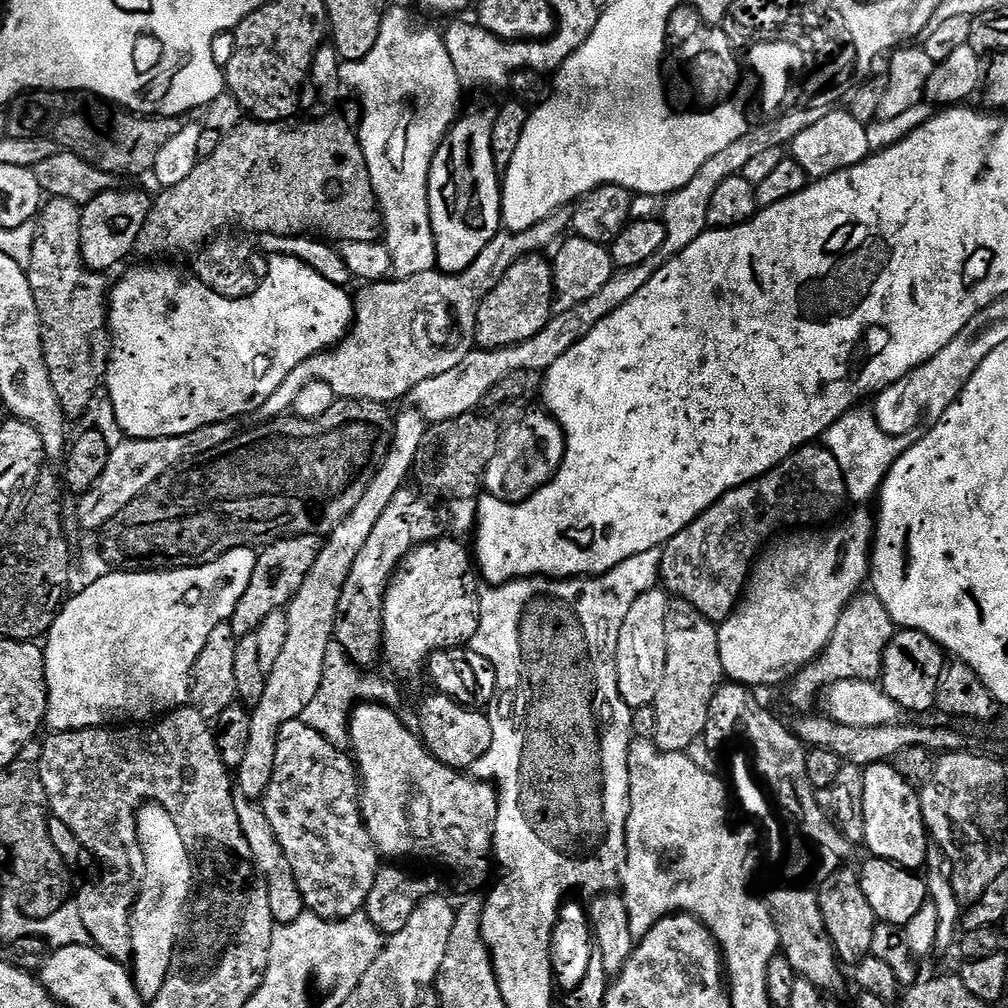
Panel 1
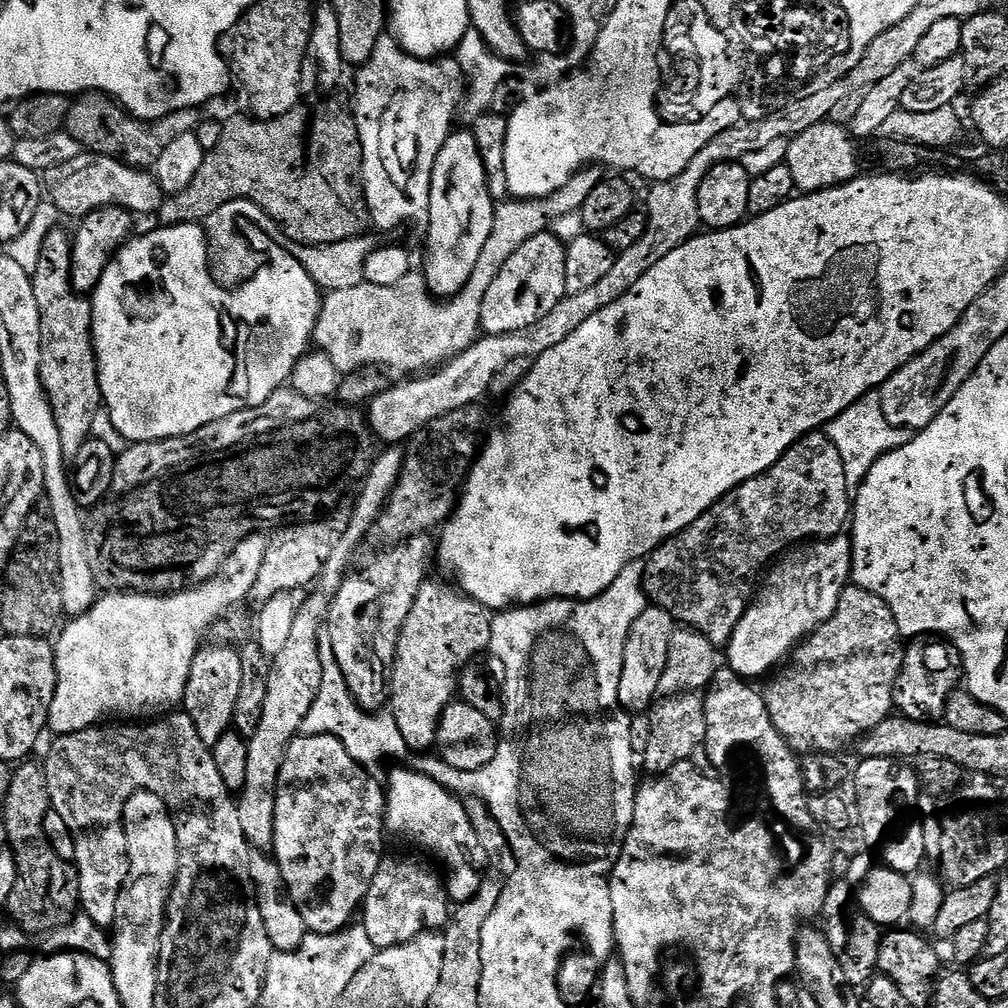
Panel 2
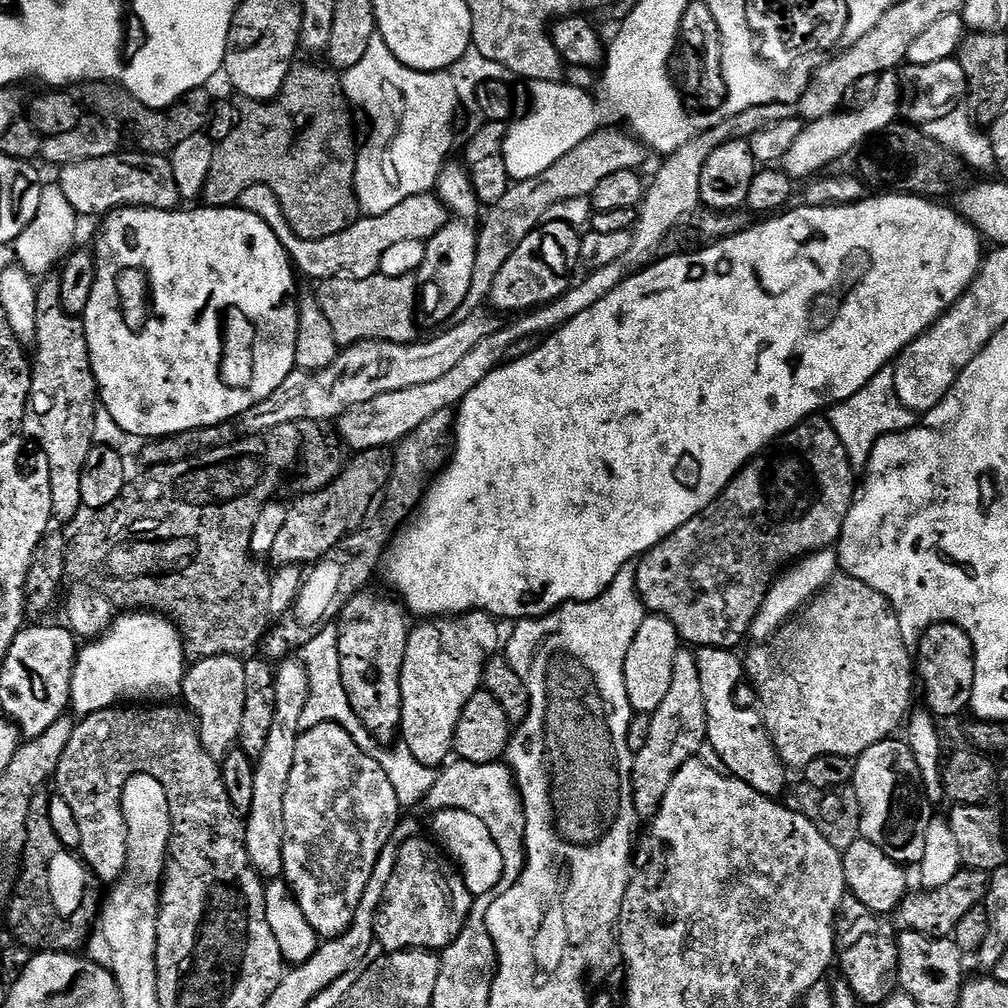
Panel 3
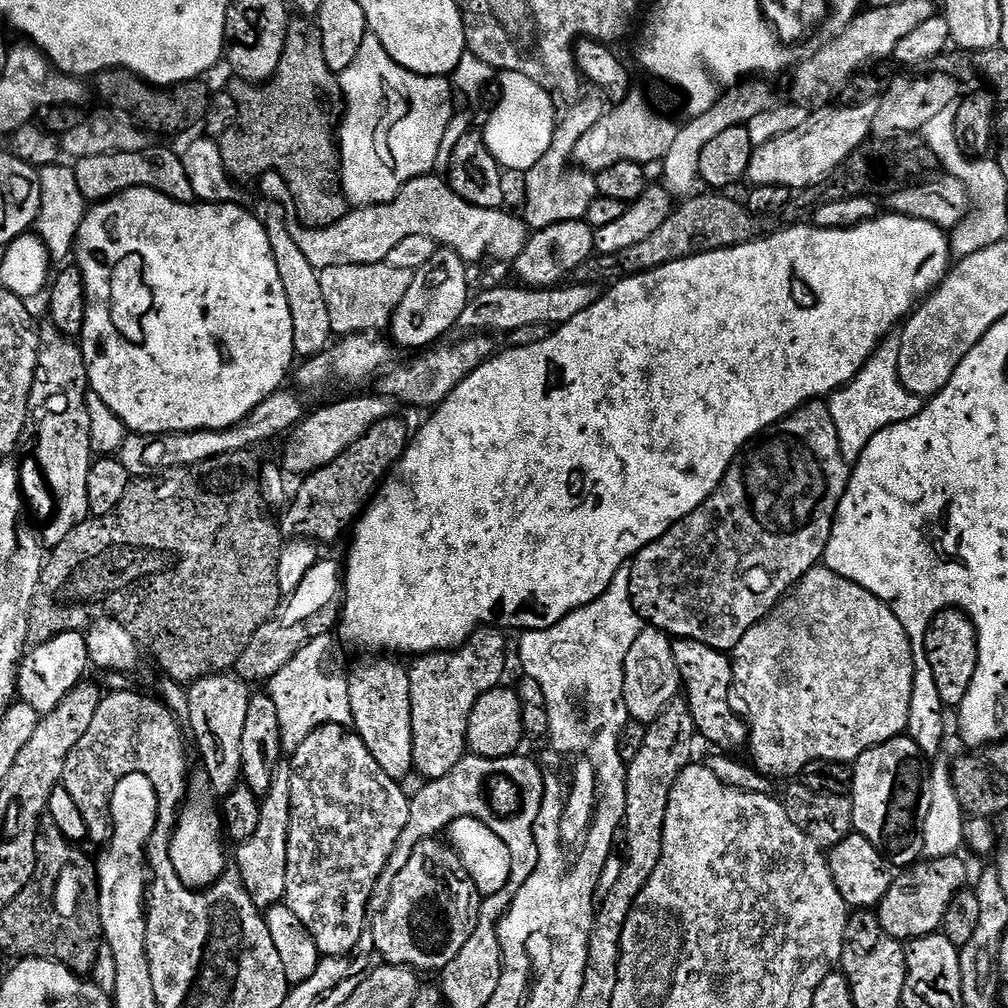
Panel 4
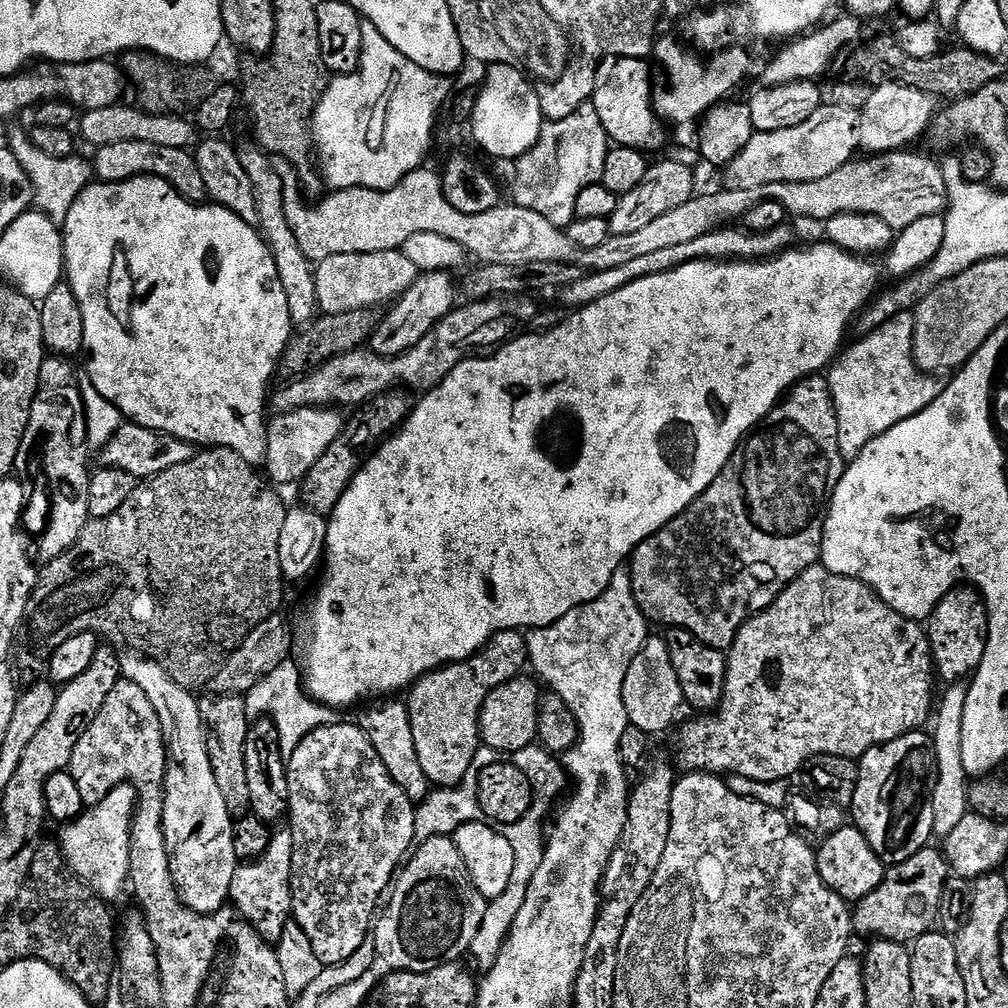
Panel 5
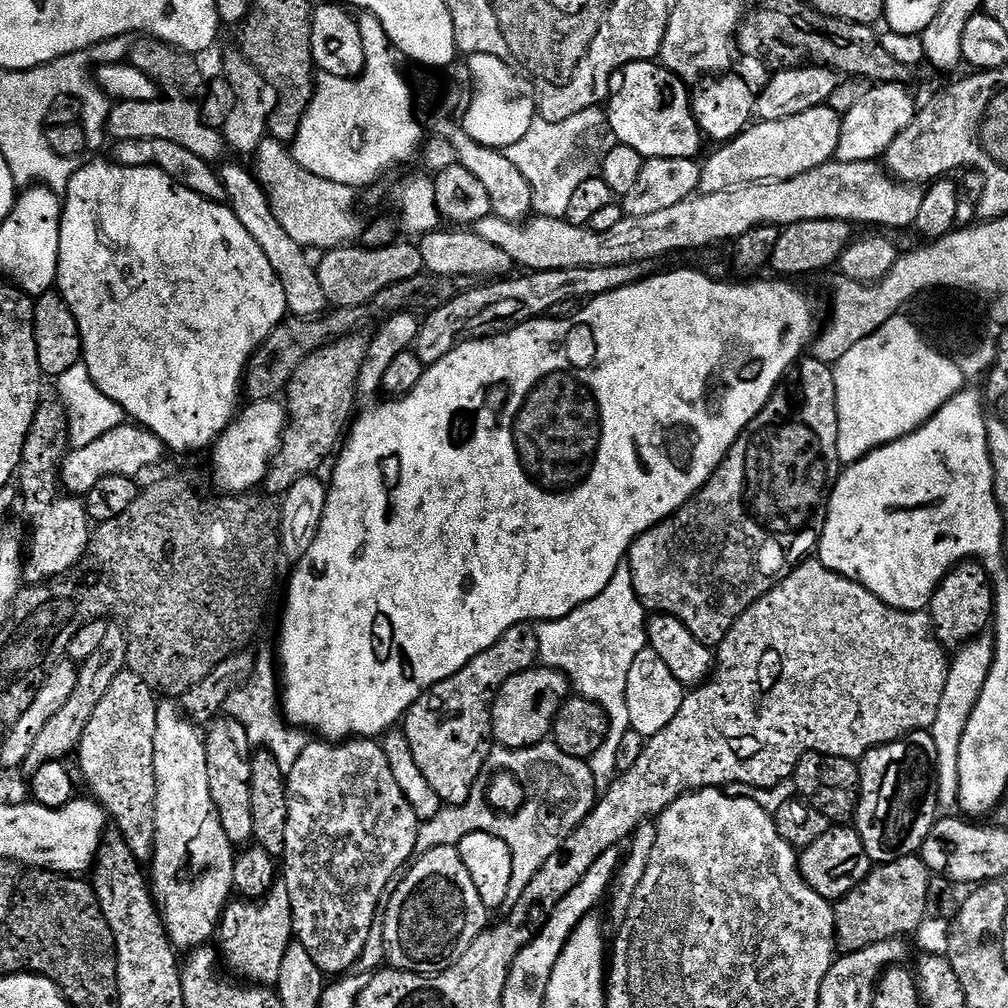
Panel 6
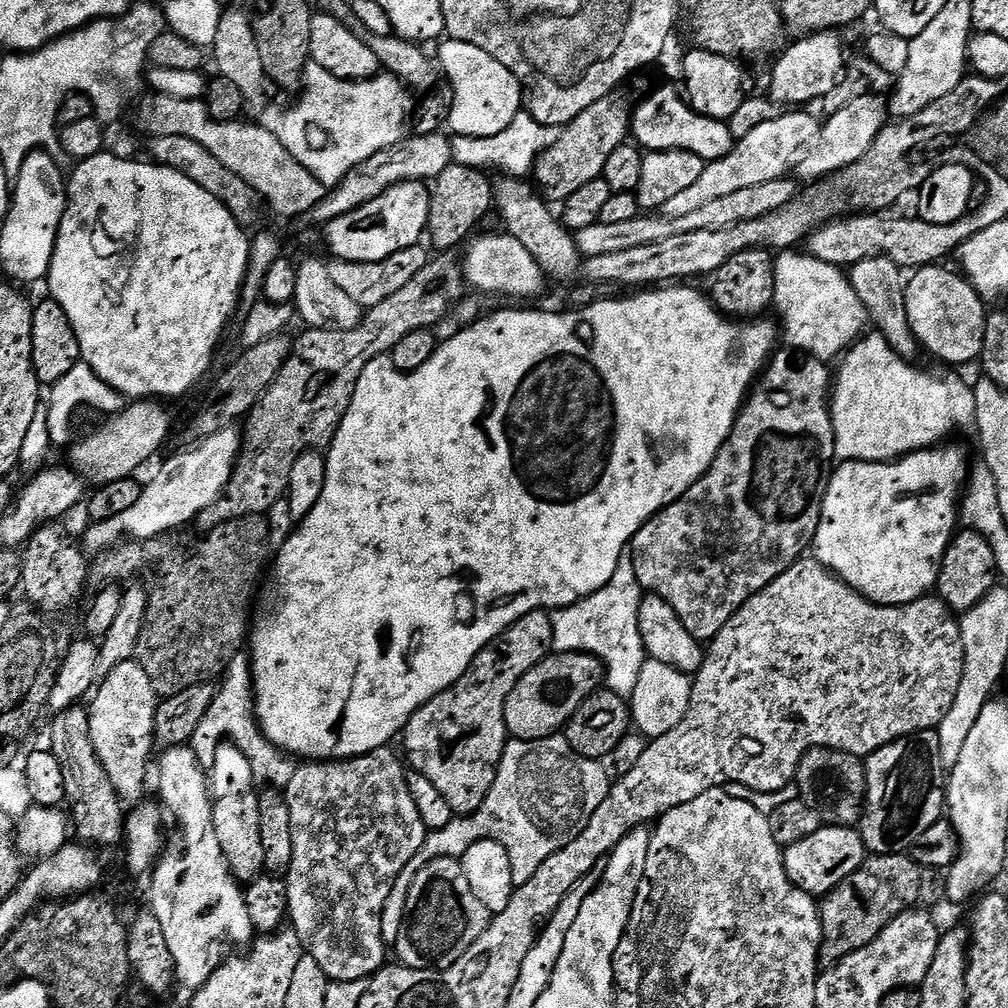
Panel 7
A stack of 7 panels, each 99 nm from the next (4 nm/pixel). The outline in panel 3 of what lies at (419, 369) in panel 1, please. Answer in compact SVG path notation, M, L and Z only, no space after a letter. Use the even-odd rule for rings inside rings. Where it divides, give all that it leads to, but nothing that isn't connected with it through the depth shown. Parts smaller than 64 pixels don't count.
M601 129L595 132L570 150L569 154L563 155L549 170L534 178L515 181L506 194L502 194L502 198L498 198L498 202L485 211L488 213L484 216L484 225L481 223L478 228L479 248L470 285L471 295L483 297L487 293L496 276L496 269L504 265L504 260L510 258L510 254L514 254L522 238L536 229L548 208L563 201L589 197L599 182L618 170L637 171L642 168L648 155L644 146L633 137L626 134L620 136L616 132L619 131ZM381 274L362 278L361 280L325 280L319 285L318 299L326 318L332 323L332 329L338 334L352 332L357 328L361 340L389 340L394 344L411 344L417 339L416 328L418 321L416 309L418 307L418 293L415 275L402 277L386 277Z

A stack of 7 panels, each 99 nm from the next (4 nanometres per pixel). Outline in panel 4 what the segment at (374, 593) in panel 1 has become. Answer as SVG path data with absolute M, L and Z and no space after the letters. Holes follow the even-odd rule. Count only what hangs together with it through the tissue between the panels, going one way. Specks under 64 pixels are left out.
M368 658L364 660L352 674L347 677L349 684L350 710L352 724L357 736L362 738L366 750L374 754L374 762L390 774L397 782L403 782L414 772L414 730L412 729L412 715L410 714L410 678L408 668L400 665L396 658Z

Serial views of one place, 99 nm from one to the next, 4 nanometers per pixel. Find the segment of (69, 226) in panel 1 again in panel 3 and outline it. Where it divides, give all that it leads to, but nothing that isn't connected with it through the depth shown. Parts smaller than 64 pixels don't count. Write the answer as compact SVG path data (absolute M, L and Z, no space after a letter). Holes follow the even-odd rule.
M44 278L36 289L36 360L31 361L32 385L28 391L27 419L40 439L43 463L50 466L52 515L71 522L82 505L82 466L94 443L94 416L98 407L96 379L88 357L83 319L62 310L60 282Z

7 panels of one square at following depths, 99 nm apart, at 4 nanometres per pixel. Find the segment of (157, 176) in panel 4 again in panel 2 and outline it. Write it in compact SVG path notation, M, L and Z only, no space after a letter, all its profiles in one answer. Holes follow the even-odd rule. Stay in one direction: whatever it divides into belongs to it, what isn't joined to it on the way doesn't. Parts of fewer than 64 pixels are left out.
M81 151L78 158L62 162L62 166L49 168L42 180L47 199L58 206L61 217L83 218L99 208L125 208L127 212L159 213L166 194L160 189L155 175L143 168L132 168L109 156L98 156L95 152Z

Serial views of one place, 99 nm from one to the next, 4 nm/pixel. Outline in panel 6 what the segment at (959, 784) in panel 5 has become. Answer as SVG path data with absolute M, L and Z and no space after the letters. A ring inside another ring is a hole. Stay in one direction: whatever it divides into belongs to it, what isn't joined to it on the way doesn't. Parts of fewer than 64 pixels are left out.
M985 634L963 645L951 657L946 690L942 692L942 702L938 706L938 714L930 729L936 747L936 789L941 809L955 809L960 799L958 750L962 746L962 734L966 734L966 722L970 722L970 714L974 714L974 706L980 700L982 686L986 684L986 678L990 674L990 666L994 662L995 653L996 646L993 637Z

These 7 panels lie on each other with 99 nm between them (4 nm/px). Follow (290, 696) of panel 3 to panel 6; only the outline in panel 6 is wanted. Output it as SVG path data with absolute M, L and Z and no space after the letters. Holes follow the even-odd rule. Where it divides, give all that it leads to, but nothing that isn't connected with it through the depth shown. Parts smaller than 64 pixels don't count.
M277 882L259 900L236 898L224 910L218 929L219 951L223 959L236 967L236 972L253 985L276 986L282 971L282 960L287 948L294 943L290 890Z

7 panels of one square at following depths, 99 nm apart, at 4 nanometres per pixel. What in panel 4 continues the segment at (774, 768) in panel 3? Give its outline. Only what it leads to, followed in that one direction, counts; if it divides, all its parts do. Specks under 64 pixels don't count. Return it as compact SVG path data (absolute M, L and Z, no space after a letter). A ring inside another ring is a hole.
M673 639L672 649L674 650L674 662L680 671L682 692L696 723L697 733L703 739L705 736L710 743L717 744L720 747L717 749L743 749L748 742L748 725L745 717L741 713L739 716L732 709L731 702L728 701L728 691L734 688L731 659L725 653L693 640Z

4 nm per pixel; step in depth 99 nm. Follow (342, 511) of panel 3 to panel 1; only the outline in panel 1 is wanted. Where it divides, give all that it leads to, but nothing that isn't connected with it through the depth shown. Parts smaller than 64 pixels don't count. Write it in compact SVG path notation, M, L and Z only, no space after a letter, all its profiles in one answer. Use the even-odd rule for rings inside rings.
M319 535L285 536L283 540L273 540L257 555L254 566L254 578L250 578L250 586L246 586L246 594L242 594L242 602L234 610L232 633L235 636L251 636L256 629L270 618L270 614L287 609L288 603L302 590L302 582L306 582L306 574L314 570L314 562L318 562L318 554L322 547Z

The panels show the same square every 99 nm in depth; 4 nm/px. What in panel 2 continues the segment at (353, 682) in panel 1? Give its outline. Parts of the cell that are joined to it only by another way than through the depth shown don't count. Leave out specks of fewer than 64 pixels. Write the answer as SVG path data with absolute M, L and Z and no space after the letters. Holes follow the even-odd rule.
M327 626L319 630L319 658L323 670L322 686L319 687L318 696L314 700L314 706L310 708L310 713L303 719L301 733L306 736L329 735L338 738L346 746L347 753L374 774L379 773L379 763L385 757L394 758L396 762L405 761L402 759L409 756L410 749L402 738L402 732L391 709L383 708L377 709L374 713L366 712L350 694L334 655L330 630Z

